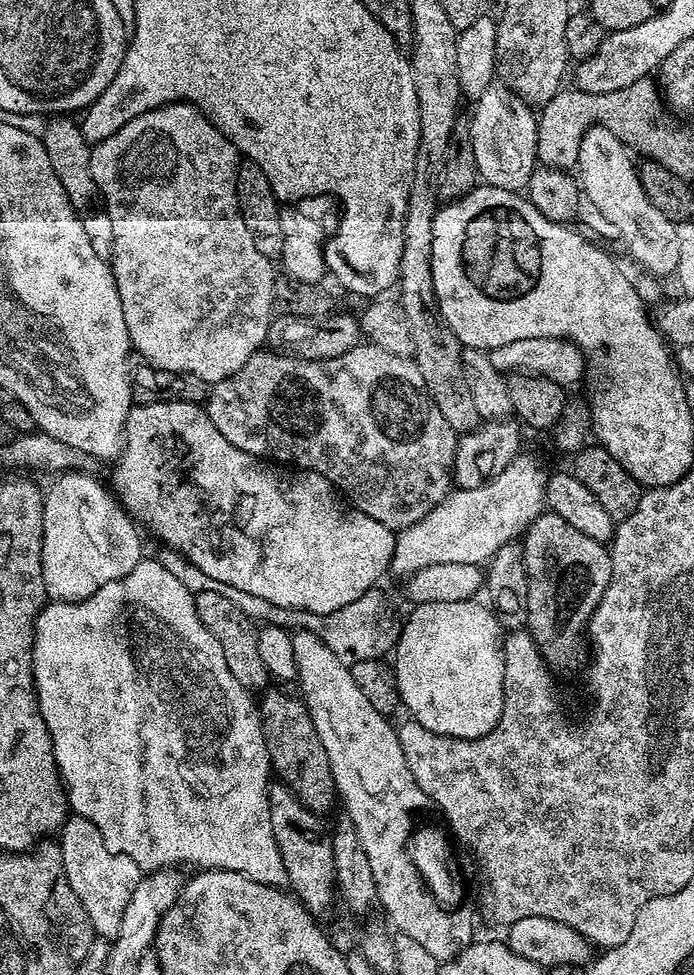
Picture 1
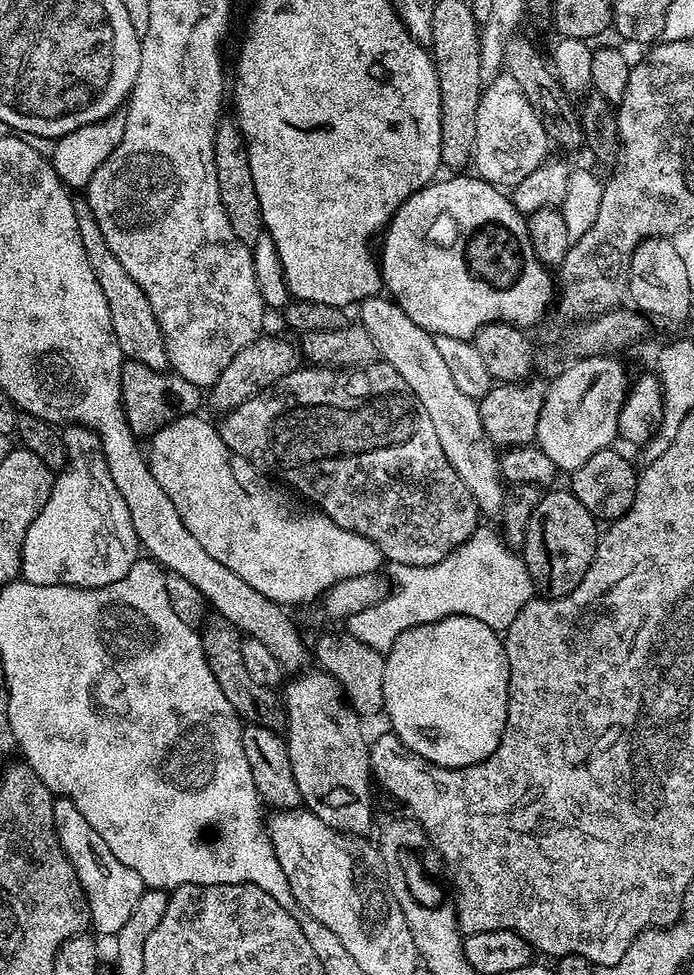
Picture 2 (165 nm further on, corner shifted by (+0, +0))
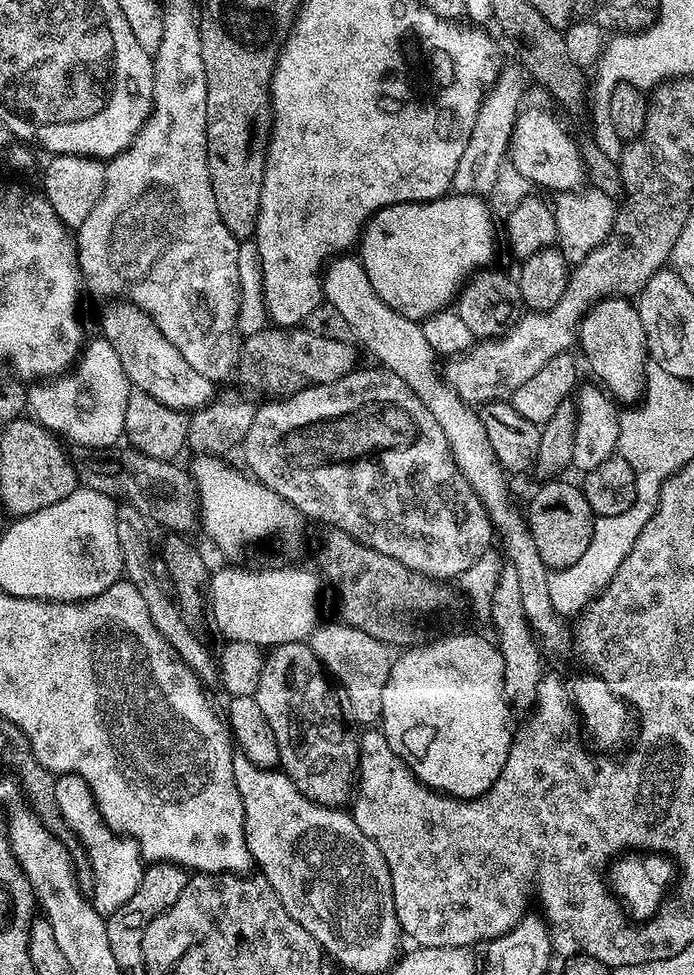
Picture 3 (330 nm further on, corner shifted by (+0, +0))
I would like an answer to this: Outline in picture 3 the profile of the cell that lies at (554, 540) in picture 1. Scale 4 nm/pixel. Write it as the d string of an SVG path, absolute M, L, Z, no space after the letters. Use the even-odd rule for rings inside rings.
M552 478L544 483L548 484L542 485L533 494L532 501L528 504L528 512L526 510L528 532L532 536L534 546L538 546L538 554L542 554L542 562L550 570L574 566L574 562L578 562L578 558L582 558L582 554L586 554L586 546L590 546L594 519L590 510L590 502L586 502L583 491L577 485L575 488L574 485L567 484L564 478Z

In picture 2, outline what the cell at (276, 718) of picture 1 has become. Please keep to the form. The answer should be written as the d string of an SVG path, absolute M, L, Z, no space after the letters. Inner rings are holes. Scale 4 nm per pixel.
M208 614L205 615L199 634L204 653L210 662L210 670L214 670L214 678L218 678L218 686L222 686L222 694L226 694L226 702L234 706L241 721L250 724L265 724L268 728L277 730L283 729L286 717L281 697L273 689L254 682L254 678L246 674L246 665L242 663L242 650L240 649L242 633L226 618Z

